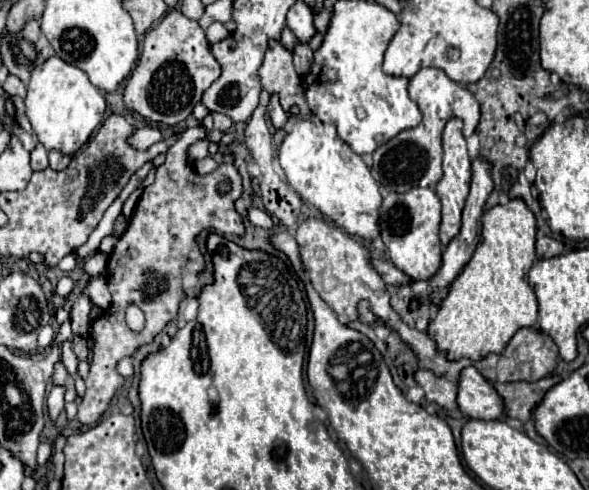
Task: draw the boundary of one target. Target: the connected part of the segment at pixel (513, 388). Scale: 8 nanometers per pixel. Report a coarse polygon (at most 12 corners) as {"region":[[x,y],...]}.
{"region":[[560,381],[494,383],[510,419],[528,421],[546,391]]}

